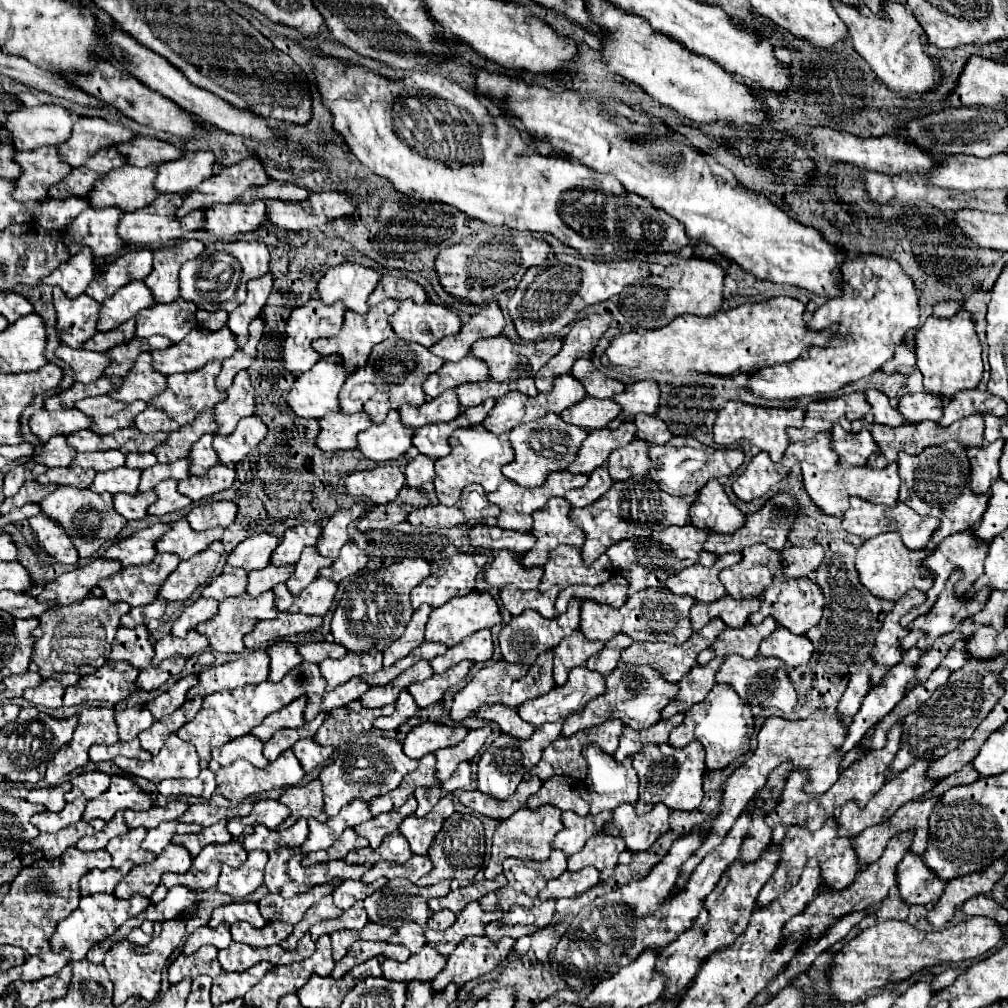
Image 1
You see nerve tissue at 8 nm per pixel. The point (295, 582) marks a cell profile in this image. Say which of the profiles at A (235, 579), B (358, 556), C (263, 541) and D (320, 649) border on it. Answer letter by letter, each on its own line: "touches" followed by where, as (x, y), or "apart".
A: apart
B: touches (324, 568)
C: apart
D: apart

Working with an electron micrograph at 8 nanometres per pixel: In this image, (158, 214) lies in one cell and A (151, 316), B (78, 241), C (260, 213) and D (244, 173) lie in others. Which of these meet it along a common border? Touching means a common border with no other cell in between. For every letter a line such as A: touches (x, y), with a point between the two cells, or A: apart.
A: apart
B: touches (118, 232)
C: touches (204, 218)
D: touches (196, 209)

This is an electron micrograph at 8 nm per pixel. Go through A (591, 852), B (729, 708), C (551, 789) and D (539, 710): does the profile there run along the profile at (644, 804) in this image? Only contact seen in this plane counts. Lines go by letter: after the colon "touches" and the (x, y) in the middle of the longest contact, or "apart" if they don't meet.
A: apart
B: touches (689, 743)
C: apart
D: apart

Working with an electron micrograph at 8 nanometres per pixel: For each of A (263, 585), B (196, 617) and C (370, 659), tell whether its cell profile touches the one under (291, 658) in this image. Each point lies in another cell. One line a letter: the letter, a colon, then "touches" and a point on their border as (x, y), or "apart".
A: apart
B: apart
C: apart

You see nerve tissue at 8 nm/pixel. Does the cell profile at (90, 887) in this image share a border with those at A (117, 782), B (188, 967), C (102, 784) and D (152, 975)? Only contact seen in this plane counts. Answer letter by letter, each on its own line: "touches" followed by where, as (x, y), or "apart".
A: apart
B: apart
C: apart
D: apart

